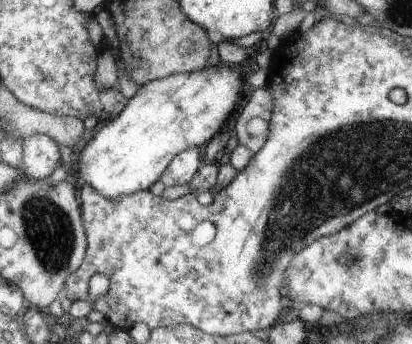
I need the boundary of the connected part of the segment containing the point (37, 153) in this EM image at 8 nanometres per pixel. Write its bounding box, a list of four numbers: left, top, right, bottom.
[18,134,60,181]

